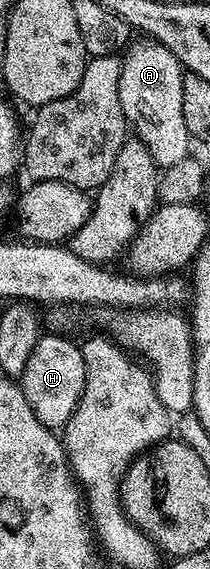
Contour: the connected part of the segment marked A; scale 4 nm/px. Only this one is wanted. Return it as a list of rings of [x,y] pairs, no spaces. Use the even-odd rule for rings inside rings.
[[[138,40],[125,51],[122,58],[120,88],[120,108],[129,129],[136,133],[137,141],[148,148],[154,163],[159,168],[180,164],[191,153],[192,139],[188,124],[184,124],[184,68],[164,48],[164,44],[153,40]]]

